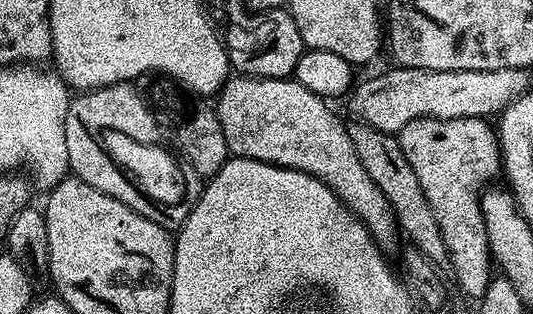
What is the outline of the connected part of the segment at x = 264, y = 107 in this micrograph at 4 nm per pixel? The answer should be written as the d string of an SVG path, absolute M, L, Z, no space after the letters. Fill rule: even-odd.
M230 76L218 91L216 101L218 101L216 113L220 120L220 128L224 131L224 140L233 157L273 162L276 166L287 166L316 176L370 229L370 235L379 246L389 248L397 238L400 238L398 224L394 221L394 211L390 209L384 192L380 192L380 188L372 184L372 176L364 172L364 164L360 164L360 156L356 156L356 148L352 148L347 123L345 121L342 123L334 115L334 110L330 107L333 105L327 99L316 96L316 92L308 92L308 88L294 81L293 77Z

